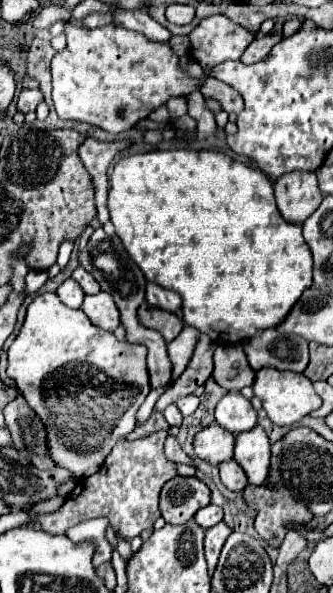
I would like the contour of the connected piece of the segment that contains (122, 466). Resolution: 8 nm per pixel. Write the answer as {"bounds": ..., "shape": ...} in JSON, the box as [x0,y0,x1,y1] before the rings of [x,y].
{"bounds":[31,431,177,539],"shape":[[[155,431],[153,435],[147,435],[135,441],[121,439],[113,447],[113,451],[109,453],[109,457],[105,459],[105,463],[101,465],[97,473],[77,481],[77,487],[67,495],[61,509],[53,513],[33,515],[31,525],[39,521],[43,531],[53,533],[53,535],[63,535],[65,529],[81,521],[95,519],[95,517],[107,517],[111,525],[115,527],[115,531],[123,535],[125,539],[133,539],[141,531],[151,529],[155,519],[161,517],[159,491],[169,479],[177,477],[175,463],[163,455],[165,437],[167,437],[167,431]]]}

